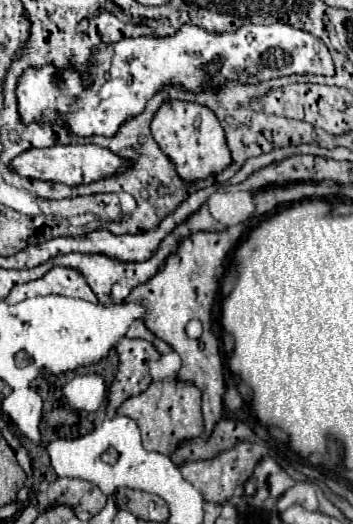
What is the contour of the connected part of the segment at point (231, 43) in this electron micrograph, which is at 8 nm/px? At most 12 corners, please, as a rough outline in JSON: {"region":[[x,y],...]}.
{"region":[[291,24],[125,38],[77,70],[27,70],[23,122],[113,136],[165,84],[335,76]]}

